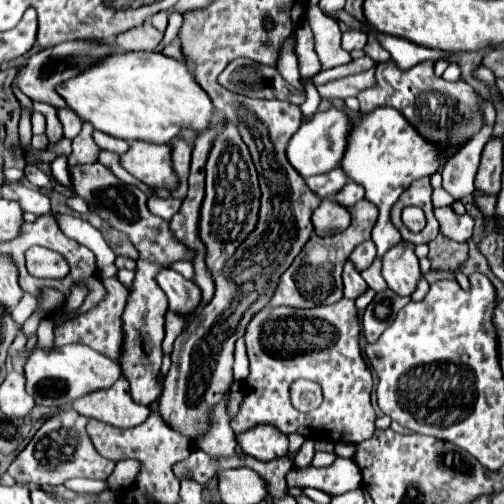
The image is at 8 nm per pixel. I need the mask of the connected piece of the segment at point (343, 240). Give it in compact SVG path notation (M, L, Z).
M359 200L355 206L349 208L351 214L351 226L339 234L333 236L311 236L305 248L299 252L299 256L293 260L293 264L287 268L287 272L281 276L275 296L271 298L269 306L293 306L293 308L315 308L315 306L329 306L343 298L343 280L341 270L351 254L351 250L371 240L371 230L377 222L377 206L369 200Z

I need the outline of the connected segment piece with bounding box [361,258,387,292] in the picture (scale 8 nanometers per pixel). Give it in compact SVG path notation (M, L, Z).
M375 258L375 262L367 270L361 272L361 276L367 280L369 288L373 288L375 292L381 292L381 290L387 288L387 284L385 284L385 280L381 276L381 260L379 258Z

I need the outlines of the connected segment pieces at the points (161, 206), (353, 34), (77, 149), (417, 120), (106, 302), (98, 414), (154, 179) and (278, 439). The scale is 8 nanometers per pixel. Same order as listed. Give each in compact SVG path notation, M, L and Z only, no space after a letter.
M151 196L147 200L147 208L151 214L163 218L163 220L171 220L173 214L179 211L182 201L170 196L169 198L163 199L159 196Z
M351 30L351 32L345 32L343 34L343 40L341 40L341 46L345 50L353 50L353 48L363 48L367 42L367 34L361 32L361 30Z
M83 124L83 130L79 136L73 138L73 152L69 154L69 166L85 164L85 162L95 162L99 154L99 146L93 142L93 126Z
M393 60L381 62L375 66L375 86L359 92L361 112L369 112L377 104L393 106L401 110L401 114L409 120L409 124L421 134L421 138L429 140L441 148L459 148L473 134L483 128L483 98L471 88L465 80L445 82L433 74L433 62L419 62L409 70L399 70Z
M117 276L105 278L103 284L105 284L105 290L107 290L105 298L99 304L95 304L93 310L87 310L87 312L79 314L79 316L69 318L63 324L59 324L55 328L53 344L55 346L65 346L65 344L83 342L83 344L91 346L93 350L97 350L97 352L101 352L101 354L119 363L119 358L121 358L121 344L125 340L121 316L123 316L123 310L125 310L125 304L127 304L127 298L129 298L131 290L125 284L121 284Z
M121 376L121 380L117 380L117 384L113 384L111 388L103 388L91 392L89 396L77 398L71 406L83 416L113 424L117 428L139 426L149 418L151 412L147 406L133 402L125 376Z
M141 140L129 142L129 150L121 156L121 166L151 188L177 188L179 180L173 172L171 144L149 144Z
M257 426L237 436L237 442L245 454L255 456L261 462L271 462L275 458L289 454L289 440L273 426Z

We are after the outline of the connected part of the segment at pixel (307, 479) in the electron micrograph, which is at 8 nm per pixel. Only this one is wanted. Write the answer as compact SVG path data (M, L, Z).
M337 458L333 466L329 468L315 468L315 466L307 466L307 468L297 468L293 466L287 476L287 486L313 486L319 488L331 496L355 490L361 486L361 472L357 468L357 464L353 464L351 458Z

